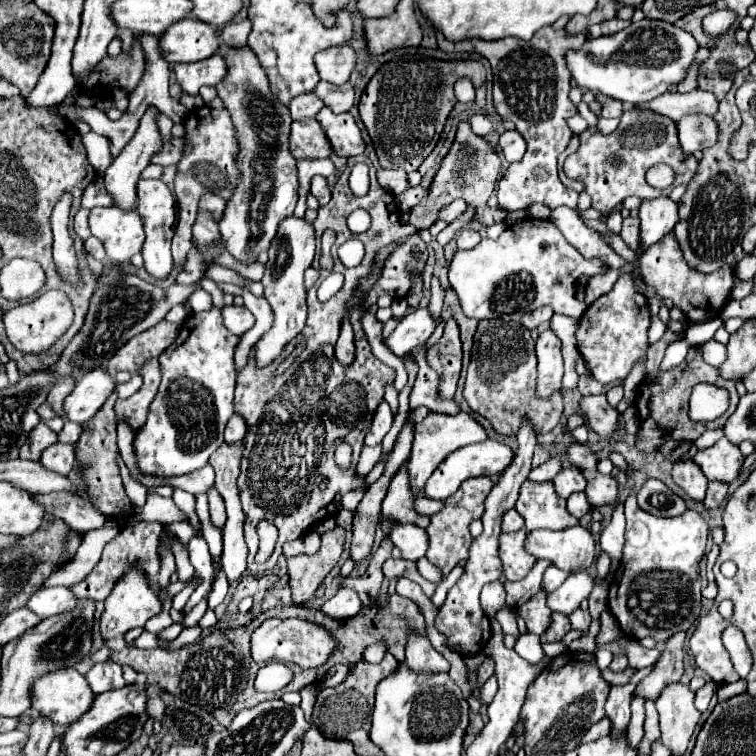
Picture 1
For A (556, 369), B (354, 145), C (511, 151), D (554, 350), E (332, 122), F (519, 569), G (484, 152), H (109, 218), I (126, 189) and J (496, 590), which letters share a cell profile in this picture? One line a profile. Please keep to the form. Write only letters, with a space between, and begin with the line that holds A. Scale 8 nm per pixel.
A D
B E
C
F
G
H
I
J

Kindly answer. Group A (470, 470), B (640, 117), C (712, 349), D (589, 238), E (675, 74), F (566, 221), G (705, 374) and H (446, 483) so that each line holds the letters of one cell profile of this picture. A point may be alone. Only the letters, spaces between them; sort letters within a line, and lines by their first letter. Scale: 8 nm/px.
A H
B
C
D F
E
G

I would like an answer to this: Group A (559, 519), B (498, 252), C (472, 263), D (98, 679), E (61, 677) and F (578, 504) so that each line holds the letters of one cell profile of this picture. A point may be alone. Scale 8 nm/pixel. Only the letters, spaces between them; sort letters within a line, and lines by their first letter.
A
B C
D
E
F

